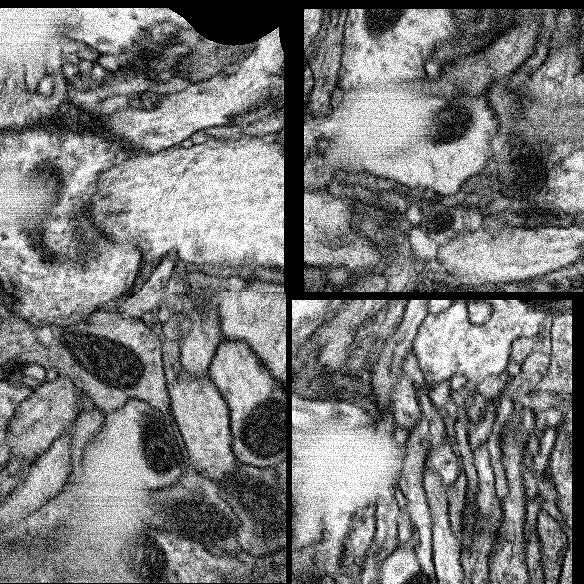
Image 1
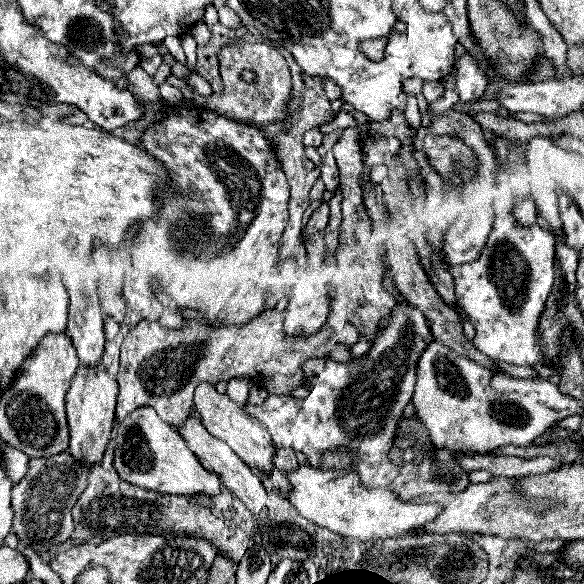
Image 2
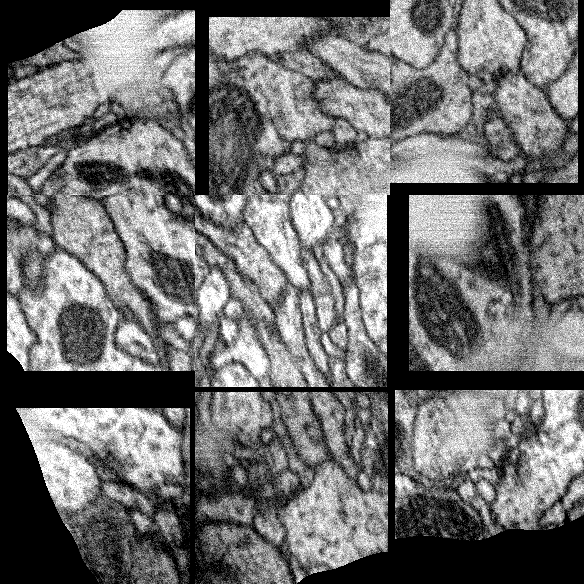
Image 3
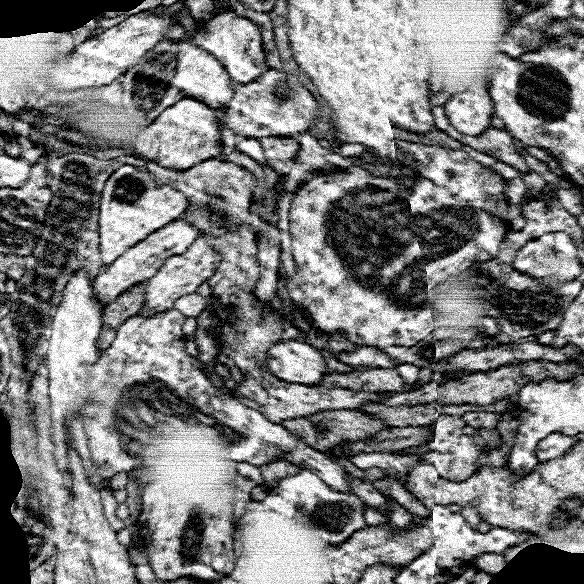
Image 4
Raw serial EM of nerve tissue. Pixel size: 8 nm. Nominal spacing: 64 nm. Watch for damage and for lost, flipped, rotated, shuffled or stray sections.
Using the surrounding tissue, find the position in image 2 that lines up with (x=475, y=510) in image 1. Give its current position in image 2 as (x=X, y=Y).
(x=407, y=176)

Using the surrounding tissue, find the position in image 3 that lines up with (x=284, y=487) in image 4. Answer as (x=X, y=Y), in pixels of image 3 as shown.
(x=190, y=230)

